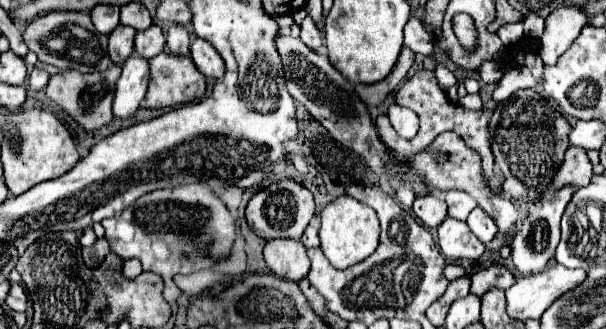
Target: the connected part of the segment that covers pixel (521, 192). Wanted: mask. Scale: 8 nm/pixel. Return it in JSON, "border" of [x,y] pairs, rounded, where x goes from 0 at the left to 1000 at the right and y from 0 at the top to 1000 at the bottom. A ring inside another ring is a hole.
{"border":[[[876,267],[853,274],[840,304],[817,322],[807,365],[810,456],[833,541],[830,584],[843,596],[853,644],[873,650],[876,632],[893,620],[893,596],[906,578],[906,553],[913,553],[913,529],[919,529],[929,468],[939,450],[939,395],[942,377],[936,359]]]}

